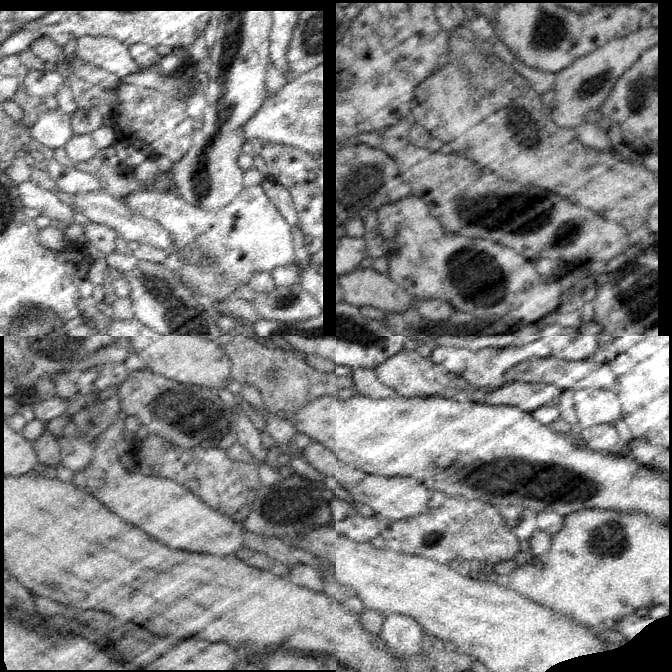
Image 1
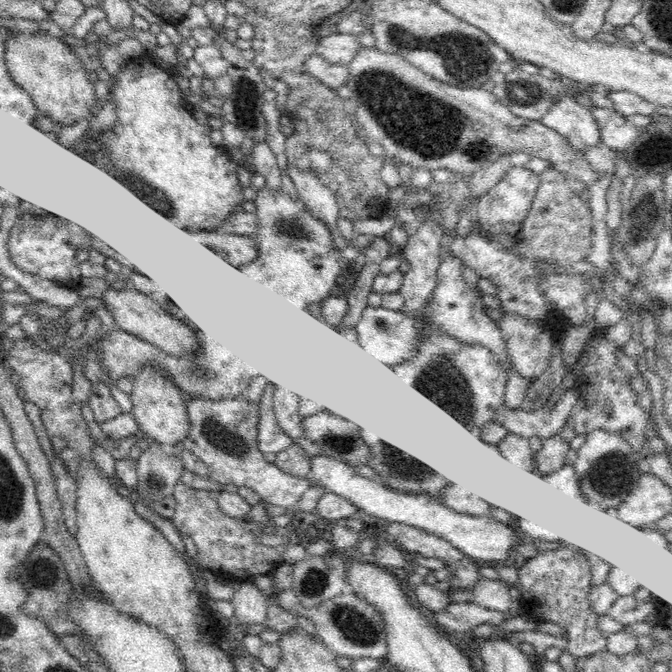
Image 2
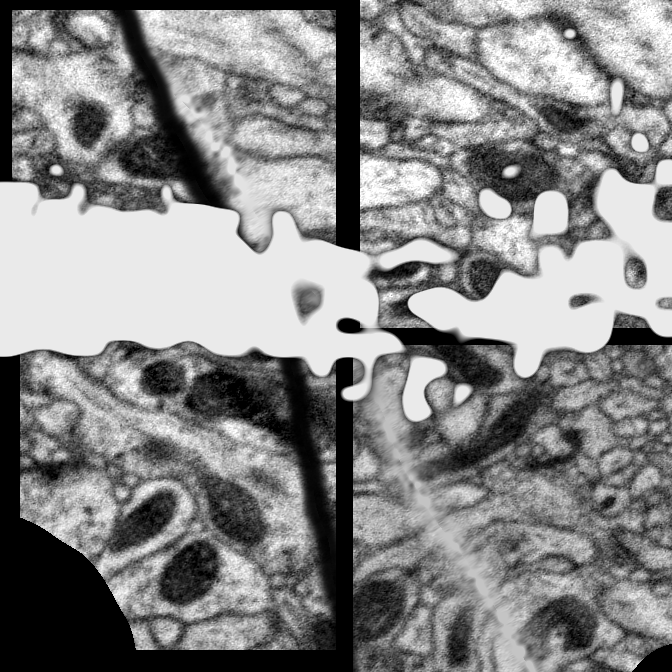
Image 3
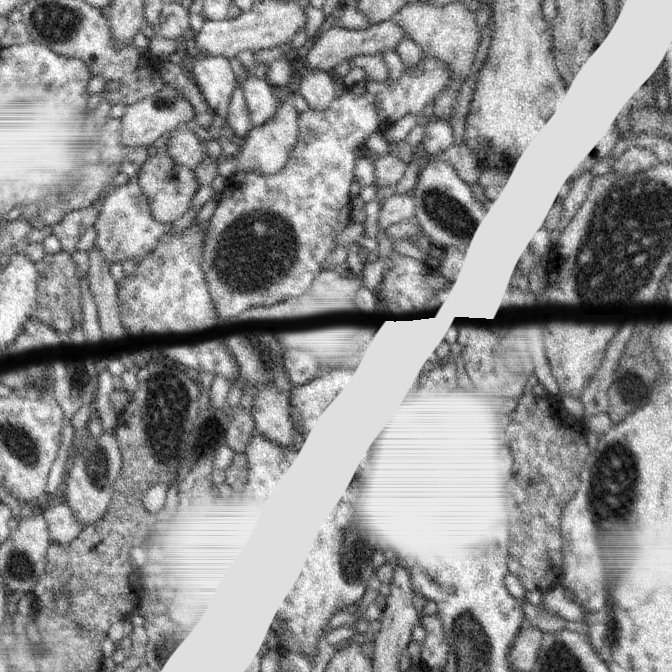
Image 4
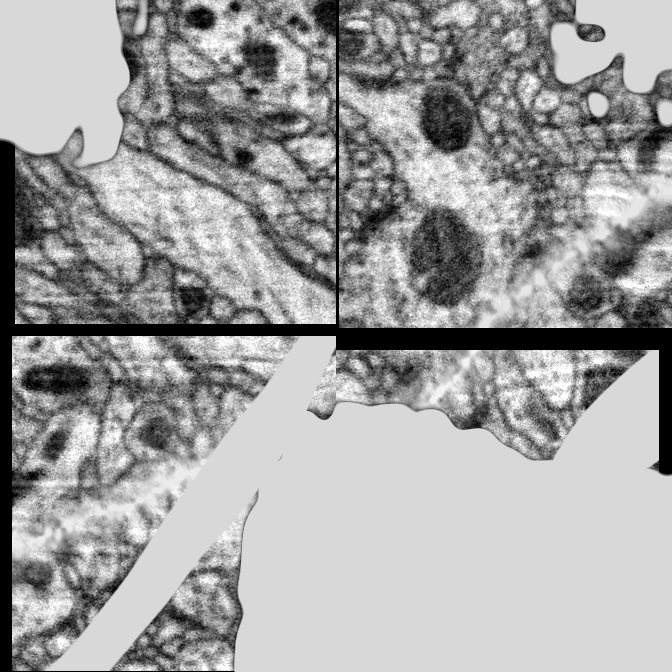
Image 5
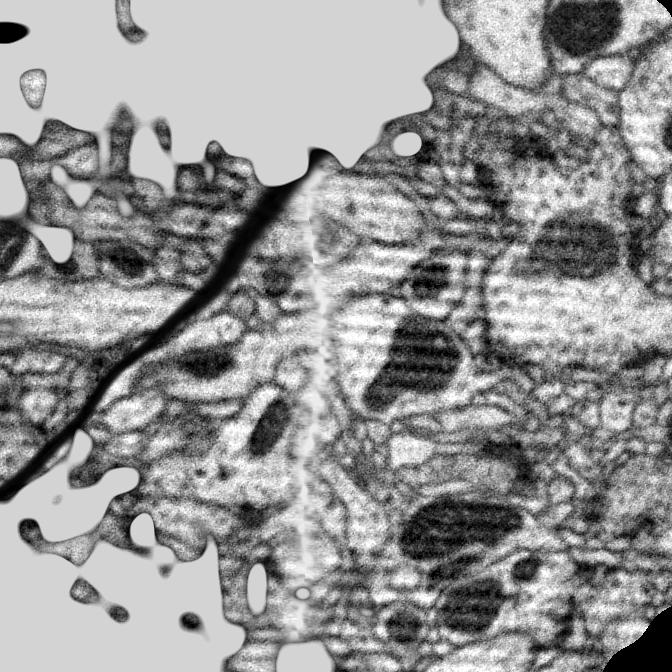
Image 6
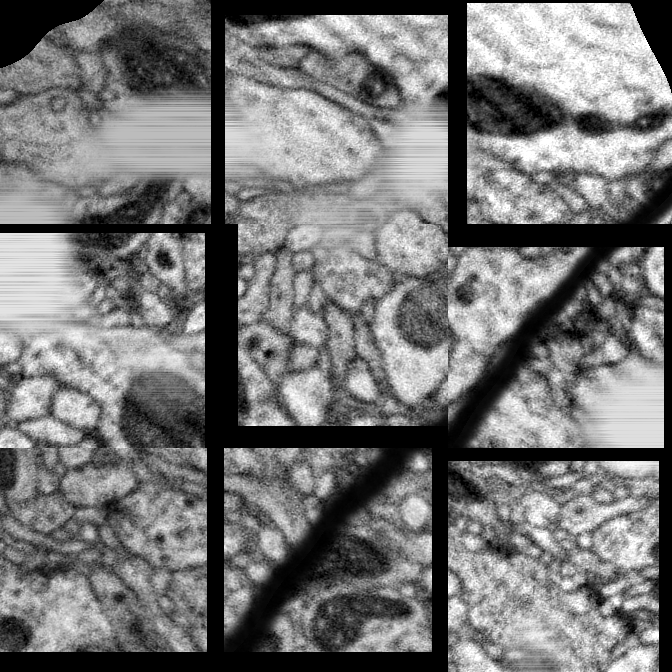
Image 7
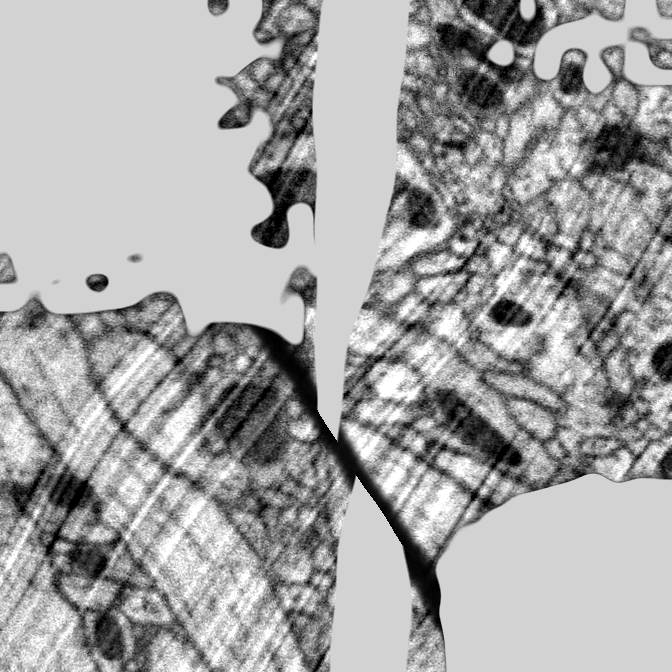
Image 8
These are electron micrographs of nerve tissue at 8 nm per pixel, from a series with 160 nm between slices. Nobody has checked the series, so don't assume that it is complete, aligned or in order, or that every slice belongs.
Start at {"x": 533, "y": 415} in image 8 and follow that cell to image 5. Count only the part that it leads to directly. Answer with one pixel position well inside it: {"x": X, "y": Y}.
{"x": 224, "y": 90}

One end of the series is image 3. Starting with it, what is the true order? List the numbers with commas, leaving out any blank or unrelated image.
3, 1, 5, 8, 6, 2, 7, 4

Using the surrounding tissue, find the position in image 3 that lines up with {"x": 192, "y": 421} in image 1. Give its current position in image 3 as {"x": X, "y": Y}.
{"x": 499, "y": 163}

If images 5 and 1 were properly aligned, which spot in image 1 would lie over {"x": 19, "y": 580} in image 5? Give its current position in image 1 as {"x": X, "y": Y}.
{"x": 233, "y": 240}

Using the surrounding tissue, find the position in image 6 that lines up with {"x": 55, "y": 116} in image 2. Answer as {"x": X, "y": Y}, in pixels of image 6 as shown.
{"x": 644, "y": 225}

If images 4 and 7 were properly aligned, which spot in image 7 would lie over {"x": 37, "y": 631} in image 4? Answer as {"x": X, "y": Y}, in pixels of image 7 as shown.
{"x": 547, "y": 647}

